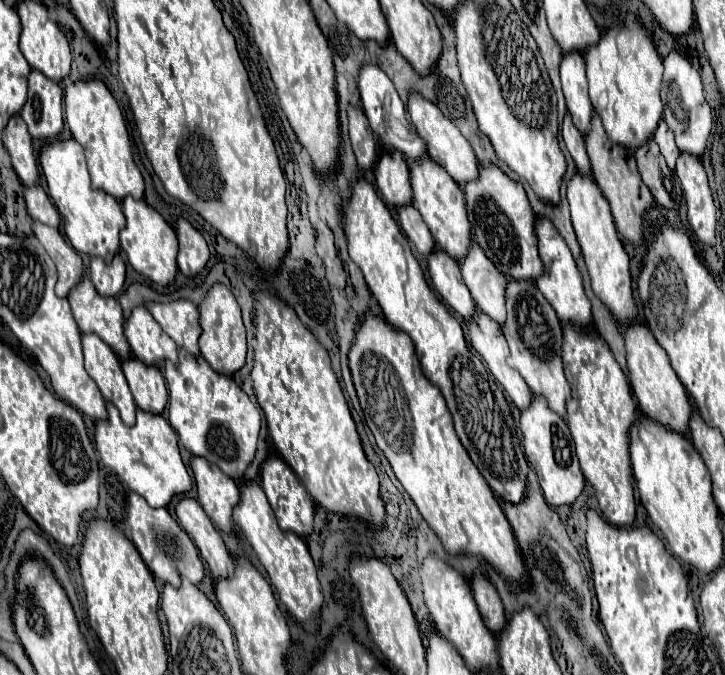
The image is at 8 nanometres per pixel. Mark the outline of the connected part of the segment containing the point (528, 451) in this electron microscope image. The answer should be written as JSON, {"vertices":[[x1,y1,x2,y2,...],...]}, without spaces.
{"vertices":[[534,398,532,404,526,410,522,410,520,430,522,430,522,436,524,436,524,440,522,440,524,454,526,454,526,458,530,462,530,466,538,474,538,480,540,480,546,502,552,504,552,506,562,506,562,504,570,506,584,490,584,476,582,476,582,470,578,466,578,462,572,462,570,466,558,466,556,460,554,460,552,436,554,436,554,430,566,430,564,420,556,412,552,412,548,408,544,398]]}

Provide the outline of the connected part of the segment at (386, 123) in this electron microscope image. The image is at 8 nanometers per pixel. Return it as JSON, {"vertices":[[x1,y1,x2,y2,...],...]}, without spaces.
{"vertices":[[364,64,360,70,360,80,358,80,358,90,360,90,360,100,362,100,362,110,370,122,372,132,380,138,382,144,388,148,394,148,402,152,406,160,420,160,426,154,426,142,420,138,414,126,410,126,404,104,392,84,392,80,376,66,376,64]]}

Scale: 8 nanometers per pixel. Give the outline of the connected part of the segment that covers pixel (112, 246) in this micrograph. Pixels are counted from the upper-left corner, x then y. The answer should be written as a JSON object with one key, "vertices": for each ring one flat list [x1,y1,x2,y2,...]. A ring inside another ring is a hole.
{"vertices":[[74,138,46,144,40,154,40,166,48,182,48,194,64,218,64,232,70,244,82,254,98,256,104,262,110,262,120,248,118,232,124,228,122,206,110,194,92,188,92,180,84,162,84,150,80,150,80,144]]}

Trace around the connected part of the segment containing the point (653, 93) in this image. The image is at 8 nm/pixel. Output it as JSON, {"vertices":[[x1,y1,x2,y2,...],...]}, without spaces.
{"vertices":[[630,16,622,28,608,32,596,46,588,48,584,60,590,102,602,118,608,138,624,148,640,148,646,144,662,118,662,58,654,50,642,24]]}

